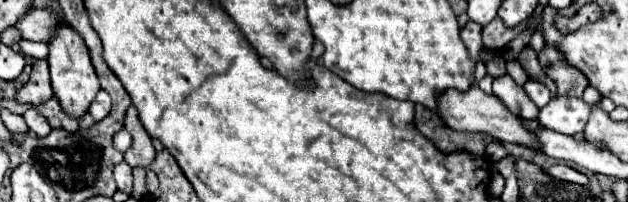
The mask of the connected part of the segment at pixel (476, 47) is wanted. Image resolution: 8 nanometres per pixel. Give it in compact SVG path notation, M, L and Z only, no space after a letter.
M468 21L468 25L462 29L460 35L462 35L464 45L466 45L468 51L470 51L470 57L472 57L474 61L480 61L478 53L480 53L480 49L482 49L482 25L478 25L478 23L474 23L474 21Z

